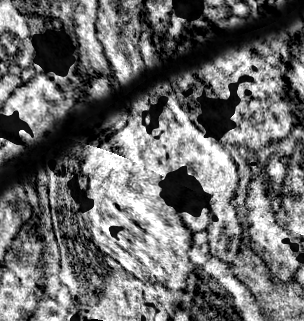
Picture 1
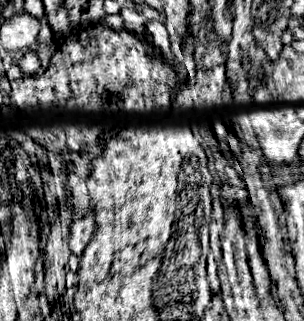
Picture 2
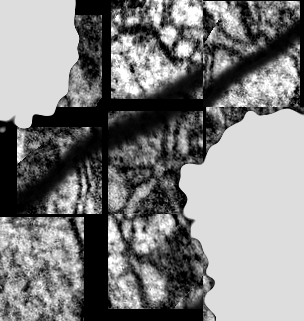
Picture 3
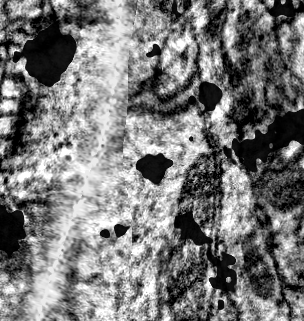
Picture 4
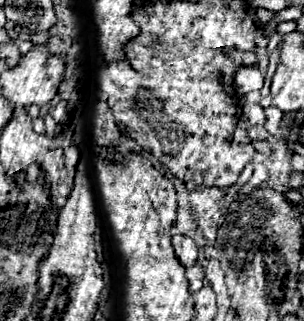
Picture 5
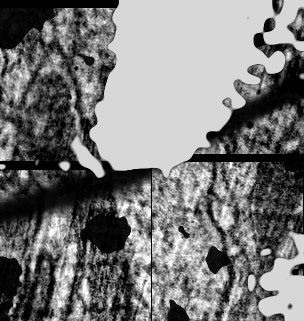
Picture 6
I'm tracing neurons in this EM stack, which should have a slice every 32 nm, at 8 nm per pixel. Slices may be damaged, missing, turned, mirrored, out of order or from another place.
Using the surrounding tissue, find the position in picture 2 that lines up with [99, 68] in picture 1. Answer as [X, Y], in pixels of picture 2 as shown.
[239, 47]

